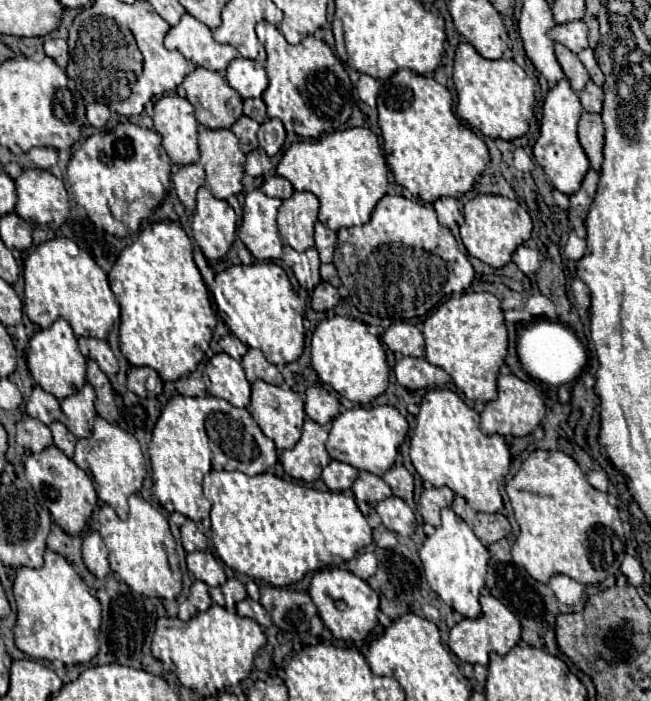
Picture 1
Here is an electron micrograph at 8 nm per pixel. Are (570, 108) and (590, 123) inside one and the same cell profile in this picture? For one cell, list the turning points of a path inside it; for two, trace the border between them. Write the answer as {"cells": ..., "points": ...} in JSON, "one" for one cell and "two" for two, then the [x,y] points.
{"cells":"two","points":[[584,111],[581,114],[577,126],[577,134],[579,142],[581,143],[583,150],[585,150],[587,158],[589,158],[590,168]]}

